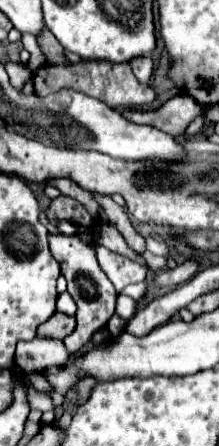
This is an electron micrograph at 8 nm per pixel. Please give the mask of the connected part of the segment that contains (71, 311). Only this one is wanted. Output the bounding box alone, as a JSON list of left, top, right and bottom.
[58,293,76,317]

